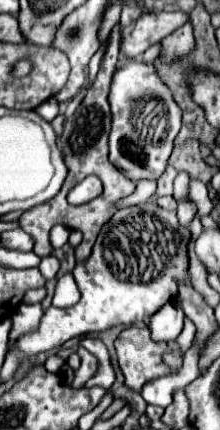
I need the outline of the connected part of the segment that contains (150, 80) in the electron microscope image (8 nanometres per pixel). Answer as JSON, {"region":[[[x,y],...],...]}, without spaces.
{"region":[[[126,60],[112,78],[110,106],[110,162],[132,182],[158,180],[168,166],[182,118],[182,110],[172,100],[168,86],[160,80],[152,64]]]}

